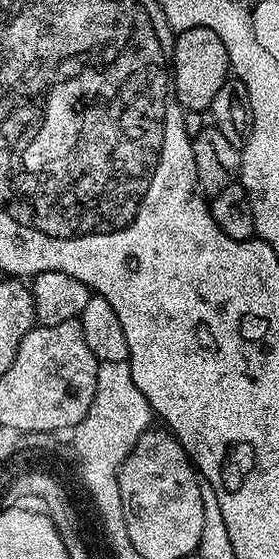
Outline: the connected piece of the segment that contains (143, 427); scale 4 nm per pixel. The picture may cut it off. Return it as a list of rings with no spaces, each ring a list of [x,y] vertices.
[[[130,361],[100,362],[97,368],[98,398],[88,414],[87,421],[80,426],[78,434],[79,453],[83,455],[83,466],[87,483],[94,491],[99,506],[106,515],[106,524],[115,534],[115,510],[122,506],[119,495],[119,469],[137,444],[142,434],[146,434],[153,424],[151,405],[141,396],[141,388],[133,384]]]

